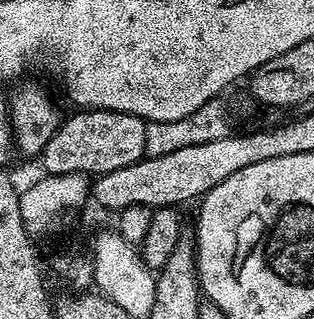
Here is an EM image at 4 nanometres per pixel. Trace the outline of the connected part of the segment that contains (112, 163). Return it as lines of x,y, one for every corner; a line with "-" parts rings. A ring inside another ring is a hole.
80,110
63,119
60,127
46,140
46,148
38,156
38,162
44,165
43,173
50,174
82,174
99,176
106,172
114,172
114,168
126,168
126,164
134,164
145,157
147,122
144,119
113,110

